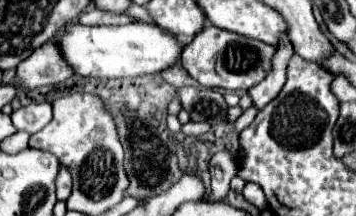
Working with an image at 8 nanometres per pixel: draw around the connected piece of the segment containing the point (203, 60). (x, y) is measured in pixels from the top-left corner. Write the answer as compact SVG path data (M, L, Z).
M208 25L200 35L196 35L182 51L182 67L194 77L200 85L206 87L222 87L230 91L244 89L258 85L266 73L272 69L272 55L276 47L268 43L260 43L256 39L244 39L232 31L220 31L220 27Z

